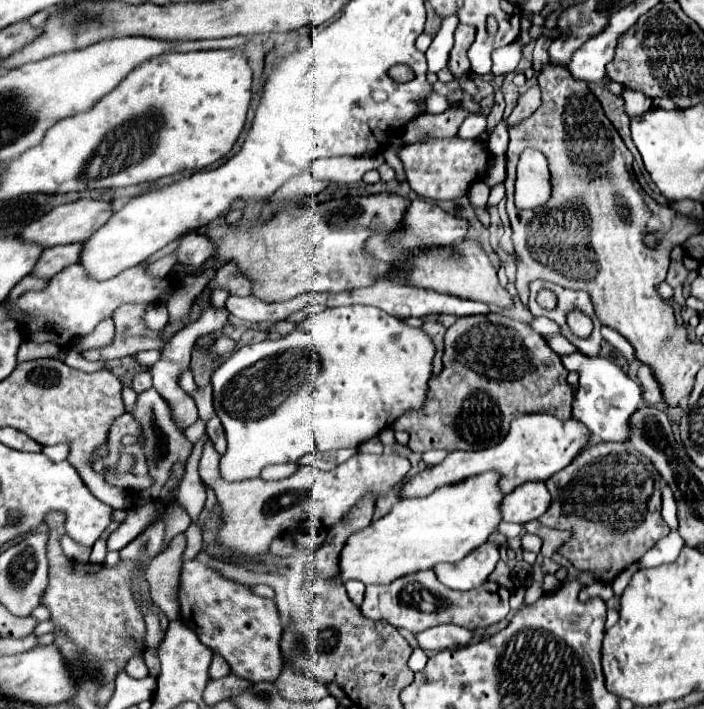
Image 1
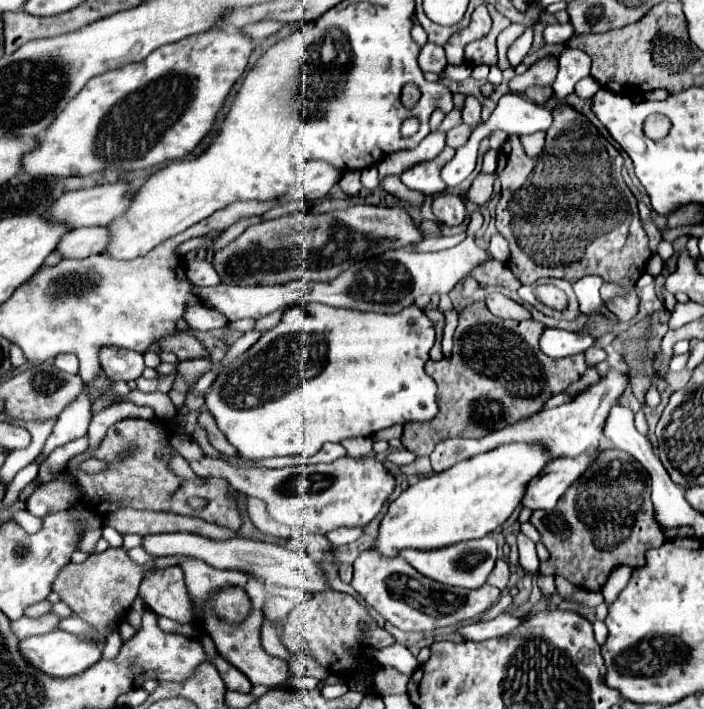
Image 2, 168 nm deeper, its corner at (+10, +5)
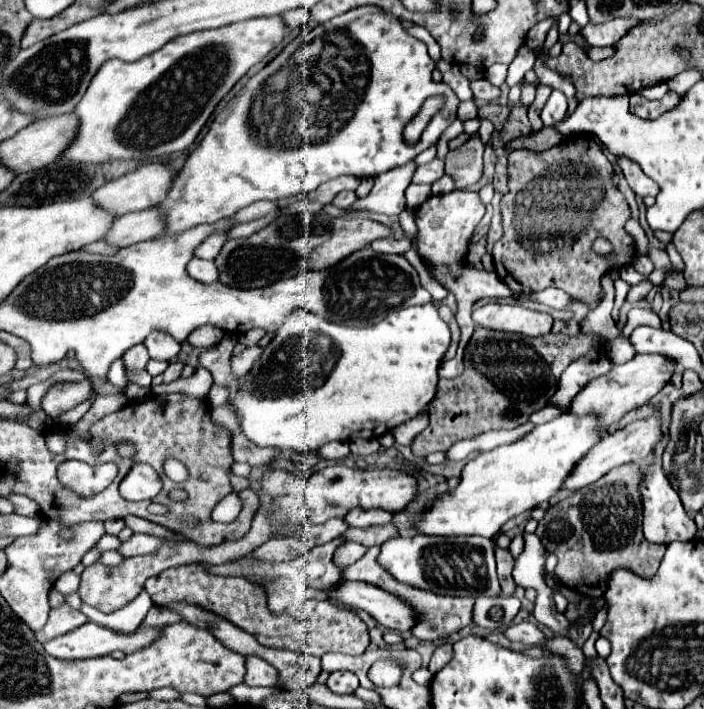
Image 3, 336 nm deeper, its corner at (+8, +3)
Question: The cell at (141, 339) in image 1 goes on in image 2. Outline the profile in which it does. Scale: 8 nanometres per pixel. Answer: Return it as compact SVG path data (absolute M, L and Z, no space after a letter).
M175 332L159 340L161 348L167 352L173 352L179 360L193 360L193 358L209 358L211 352L191 334L187 332Z

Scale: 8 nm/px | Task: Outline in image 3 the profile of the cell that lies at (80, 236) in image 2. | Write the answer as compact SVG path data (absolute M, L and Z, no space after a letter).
M149 208L143 212L131 212L131 214L119 216L111 224L109 232L103 236L103 242L123 248L143 240L151 240L161 230L163 230L163 218L159 216L157 208Z

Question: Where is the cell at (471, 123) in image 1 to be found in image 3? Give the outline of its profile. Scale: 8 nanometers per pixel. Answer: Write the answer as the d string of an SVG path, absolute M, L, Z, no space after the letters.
M407 162L403 166L397 166L393 170L375 176L375 186L369 192L369 196L359 198L349 210L341 210L335 206L325 206L325 210L331 216L343 216L351 210L371 210L389 216L401 214L405 210L405 190L411 184L415 168L417 168L415 162Z

